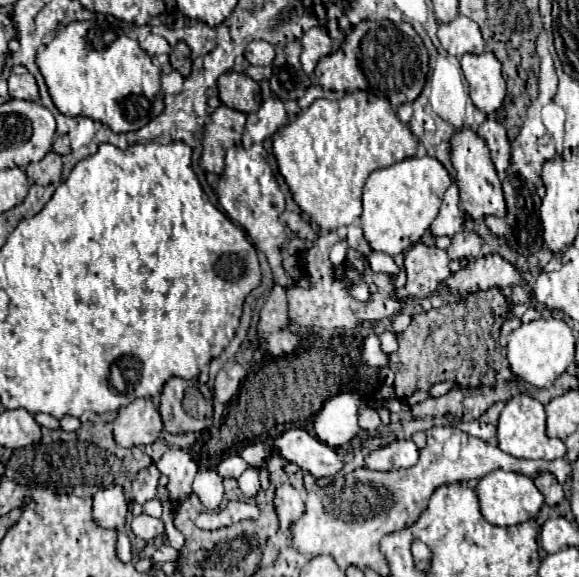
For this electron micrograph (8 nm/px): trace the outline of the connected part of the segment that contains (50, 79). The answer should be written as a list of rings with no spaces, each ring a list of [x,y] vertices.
[[[98,20],[72,22],[58,30],[56,36],[38,52],[36,64],[46,80],[56,108],[66,116],[88,116],[110,126],[114,132],[134,132],[146,126],[164,110],[160,92],[160,68],[134,38],[128,38],[124,32],[116,32],[106,26],[102,28]]]

